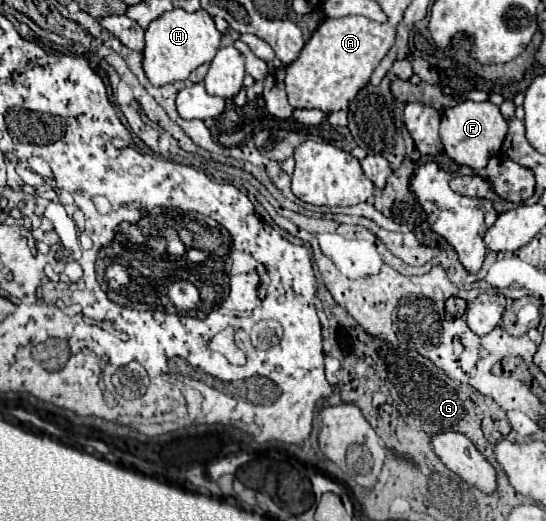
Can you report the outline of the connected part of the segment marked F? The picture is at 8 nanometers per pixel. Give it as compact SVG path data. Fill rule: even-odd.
M462 100L456 106L448 108L442 114L442 124L440 124L440 140L444 146L444 152L460 166L470 166L474 170L480 170L488 164L492 156L500 152L504 134L508 132L508 124L502 118L498 106L490 102L470 102Z

